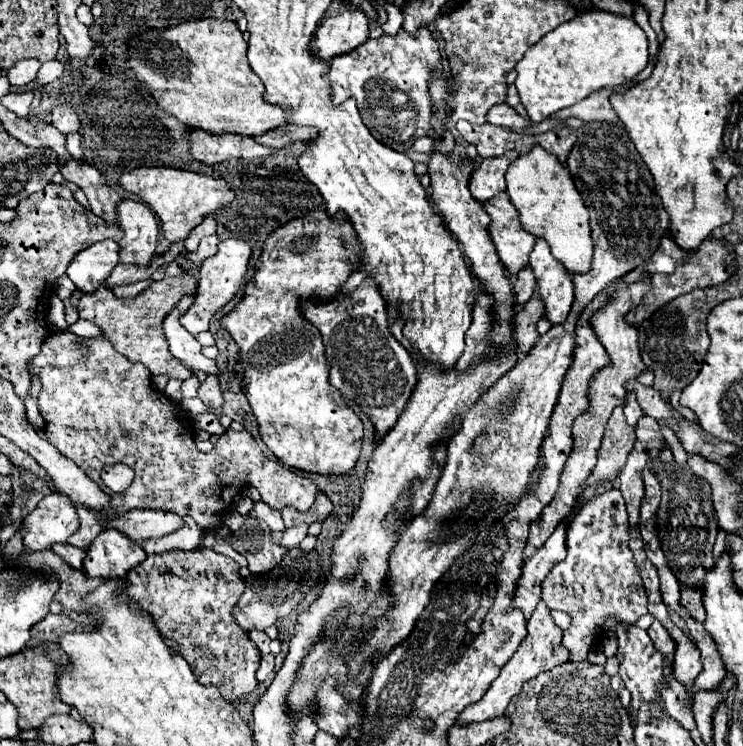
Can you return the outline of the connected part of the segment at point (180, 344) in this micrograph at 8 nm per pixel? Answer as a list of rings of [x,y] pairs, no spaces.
[[[186,296],[164,320],[164,334],[168,338],[170,344],[170,352],[188,368],[194,372],[194,376],[204,382],[210,374],[218,376],[218,366],[214,360],[206,358],[202,354],[202,346],[196,342],[196,338],[188,332],[182,330],[180,324],[180,316],[190,308],[192,304],[192,296]]]

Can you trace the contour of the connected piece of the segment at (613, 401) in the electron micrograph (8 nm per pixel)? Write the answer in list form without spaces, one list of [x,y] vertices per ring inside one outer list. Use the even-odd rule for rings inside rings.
[[[618,292],[606,306],[602,306],[594,316],[592,316],[592,328],[598,336],[598,340],[602,342],[602,346],[606,348],[608,356],[610,356],[610,362],[606,368],[602,368],[592,384],[590,384],[590,408],[578,416],[574,420],[574,428],[572,428],[572,438],[574,438],[574,448],[568,456],[568,462],[564,464],[564,470],[562,470],[562,476],[560,476],[560,488],[554,496],[554,502],[550,502],[550,508],[544,508],[544,514],[534,522],[534,528],[530,532],[530,538],[528,538],[528,546],[526,546],[526,558],[534,554],[534,550],[538,546],[542,546],[542,542],[546,542],[546,538],[554,532],[554,528],[570,514],[572,506],[576,504],[578,500],[578,494],[582,492],[582,486],[586,482],[586,478],[590,476],[590,470],[596,466],[596,452],[598,452],[598,446],[602,442],[602,434],[604,434],[604,426],[612,414],[612,410],[616,406],[620,406],[626,398],[626,388],[624,384],[628,380],[634,380],[644,368],[646,364],[640,360],[640,350],[638,350],[638,332],[634,326],[630,326],[626,320],[624,320],[624,314],[630,312],[634,308],[634,300],[632,300],[632,292]]]

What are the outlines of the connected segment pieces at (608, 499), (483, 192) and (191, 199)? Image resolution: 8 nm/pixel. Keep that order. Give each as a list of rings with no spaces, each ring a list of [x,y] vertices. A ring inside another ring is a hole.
[[[616,488],[584,502],[574,512],[574,518],[568,524],[566,546],[568,546],[566,560],[558,562],[542,582],[542,590],[544,590],[542,600],[546,602],[548,608],[564,610],[572,616],[572,626],[564,632],[562,644],[572,652],[572,662],[580,662],[580,660],[586,660],[588,650],[598,644],[600,628],[602,628],[608,614],[618,616],[618,620],[626,622],[626,624],[634,624],[640,616],[648,614],[646,590],[642,586],[642,578],[640,578],[638,568],[634,564],[632,550],[628,548],[628,514],[626,514],[624,498]]]
[[[510,150],[498,158],[484,158],[482,164],[472,172],[468,188],[478,202],[486,202],[492,196],[496,196],[498,192],[506,190],[504,174],[508,170],[508,164],[514,158],[518,158],[518,152],[514,152],[514,150]]]
[[[166,166],[152,168],[134,168],[122,174],[120,184],[124,190],[136,194],[144,204],[152,208],[152,212],[162,222],[162,230],[168,242],[178,242],[188,236],[188,232],[206,218],[206,214],[214,214],[216,210],[226,208],[234,198],[234,190],[228,186],[224,178],[214,178],[208,174],[198,174],[192,170],[178,170]]]

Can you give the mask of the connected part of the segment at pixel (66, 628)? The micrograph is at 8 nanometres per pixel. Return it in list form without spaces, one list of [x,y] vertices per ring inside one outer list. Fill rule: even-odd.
[[[48,614],[42,622],[34,624],[32,626],[32,638],[30,638],[30,644],[28,646],[38,646],[42,642],[58,642],[58,638],[66,632],[82,632],[84,628],[70,620],[66,614]]]

